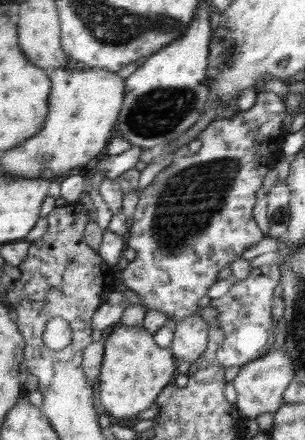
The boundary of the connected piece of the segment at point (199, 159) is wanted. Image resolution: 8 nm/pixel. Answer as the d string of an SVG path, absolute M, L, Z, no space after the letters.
M262 88L257 92L256 97L257 101L250 110L240 111L231 119L222 120L218 118L210 122L204 131L200 131L196 139L192 139L190 143L186 143L186 145L178 149L174 154L172 163L161 173L158 173L158 176L152 181L151 185L146 187L139 195L139 201L134 212L134 221L129 228L129 234L125 241L126 248L132 248L136 251L136 257L122 270L121 281L123 281L123 284L126 285L128 289L140 295L140 301L142 301L142 307L145 312L150 310L160 311L160 313L164 313L164 315L168 315L172 320L177 321L196 314L199 311L199 307L197 307L196 304L208 293L208 289L214 285L214 282L218 280L218 273L220 273L226 265L230 265L232 261L240 258L240 255L244 254L246 249L253 247L266 237L260 228L258 228L256 221L254 221L252 209L254 203L256 203L256 191L263 186L263 180L268 171L275 169L278 161L282 159L283 153L281 146L285 136L289 133L283 129L283 123L287 119L285 101L274 92L267 92Z

